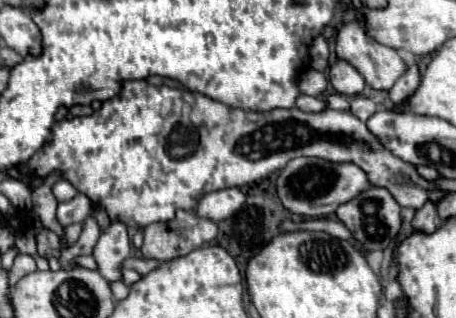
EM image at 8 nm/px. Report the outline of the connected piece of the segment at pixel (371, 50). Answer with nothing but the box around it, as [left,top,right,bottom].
[336,22,408,90]

